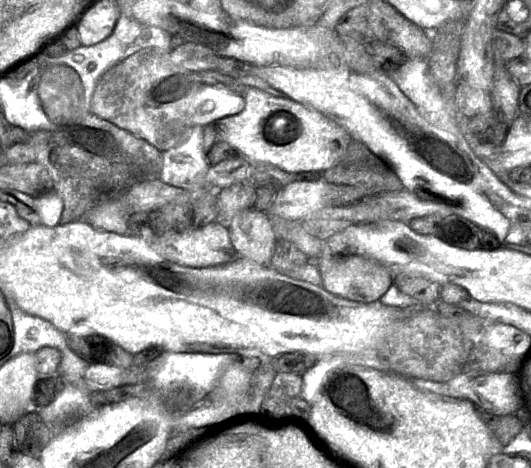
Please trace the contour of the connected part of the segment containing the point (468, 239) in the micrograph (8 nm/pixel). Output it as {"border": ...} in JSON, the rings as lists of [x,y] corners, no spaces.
{"border":[[[459,214],[443,217],[436,226],[434,236],[461,249],[474,250],[480,246],[479,226]]]}

